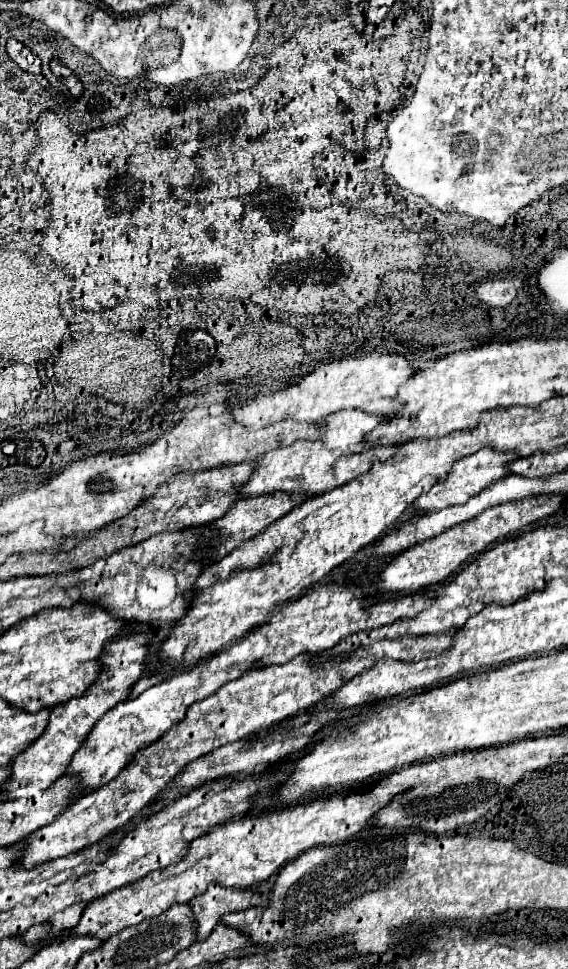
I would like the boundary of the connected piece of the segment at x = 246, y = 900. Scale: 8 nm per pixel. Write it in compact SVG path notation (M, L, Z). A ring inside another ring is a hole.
M209 884L205 894L191 900L191 906L197 920L197 936L199 940L205 940L211 936L223 914L261 906L261 894L241 888L225 888L221 884Z

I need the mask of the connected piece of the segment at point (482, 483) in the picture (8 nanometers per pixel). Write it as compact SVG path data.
M481 448L479 452L457 460L453 470L449 472L447 480L437 482L429 492L421 494L415 502L415 506L419 506L425 512L437 512L437 510L443 510L447 506L465 504L469 498L477 496L477 492L481 492L481 488L487 488L489 484L493 484L493 480L503 480L505 476L509 476L507 464L517 460L517 458L519 458L517 452L497 452L495 448Z

